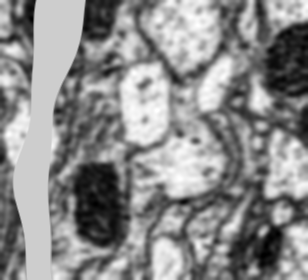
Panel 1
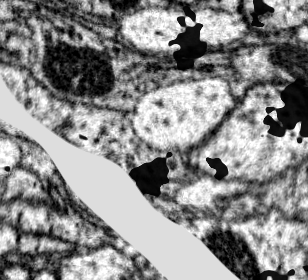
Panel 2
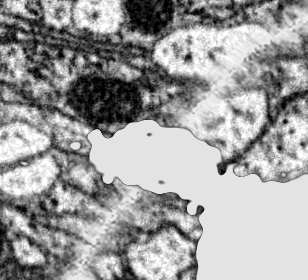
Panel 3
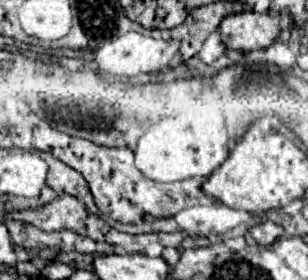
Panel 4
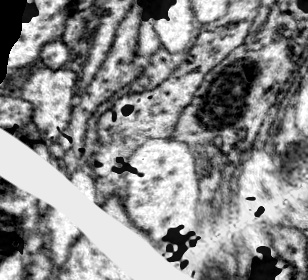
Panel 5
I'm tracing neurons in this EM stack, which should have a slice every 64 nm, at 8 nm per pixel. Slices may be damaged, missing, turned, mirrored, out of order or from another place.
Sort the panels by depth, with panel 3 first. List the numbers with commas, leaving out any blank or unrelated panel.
3, 2, 5, 4, 1

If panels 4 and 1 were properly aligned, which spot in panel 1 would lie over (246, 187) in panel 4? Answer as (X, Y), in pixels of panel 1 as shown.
(193, 46)

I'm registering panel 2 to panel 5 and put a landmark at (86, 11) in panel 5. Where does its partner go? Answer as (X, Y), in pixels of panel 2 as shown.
(4, 268)

